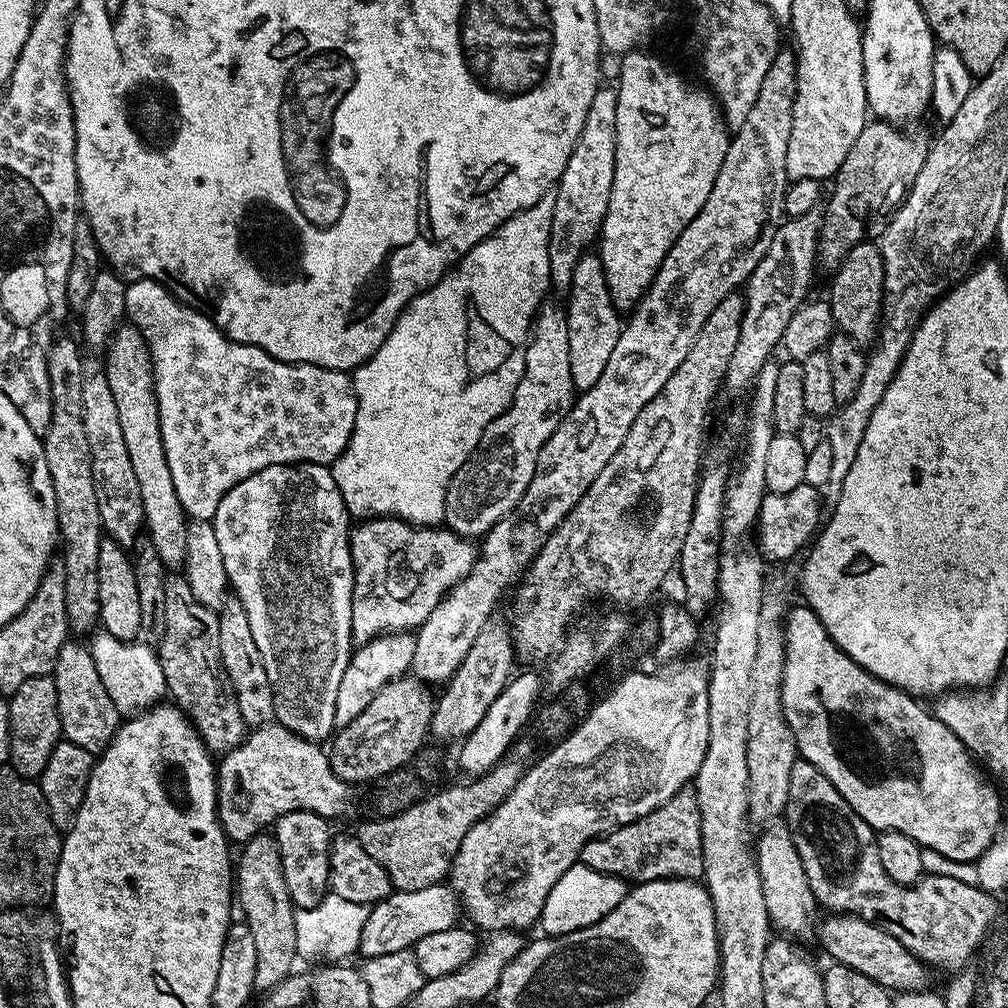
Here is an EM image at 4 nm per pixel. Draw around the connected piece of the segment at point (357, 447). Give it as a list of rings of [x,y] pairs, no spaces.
[[[545,198],[539,200],[535,208],[522,210],[518,216],[513,216],[511,221],[504,225],[502,230],[497,230],[480,243],[479,248],[472,249],[471,253],[464,257],[463,261],[456,265],[455,269],[449,271],[445,279],[441,280],[439,285],[431,289],[430,294],[421,294],[416,297],[415,301],[408,305],[407,309],[400,314],[398,326],[392,331],[390,342],[385,344],[383,349],[376,353],[375,357],[368,361],[367,365],[359,369],[358,375],[358,430],[352,433],[352,442],[350,445],[350,454],[343,457],[342,462],[337,463],[334,468],[336,485],[341,494],[344,495],[344,504],[348,507],[349,513],[356,518],[379,518],[382,516],[391,516],[398,520],[404,520],[407,524],[417,526],[428,526],[433,522],[439,521],[442,516],[442,490],[447,488],[450,474],[455,472],[457,467],[464,463],[474,447],[474,442],[480,439],[482,426],[487,424],[493,416],[501,416],[504,409],[510,406],[512,401],[512,392],[518,390],[518,382],[522,371],[522,336],[520,340],[520,328],[527,329],[530,324],[530,312],[528,316],[528,288],[548,288],[552,271],[550,270],[550,258],[548,257],[548,243],[550,242],[550,222],[552,221],[552,201]]]

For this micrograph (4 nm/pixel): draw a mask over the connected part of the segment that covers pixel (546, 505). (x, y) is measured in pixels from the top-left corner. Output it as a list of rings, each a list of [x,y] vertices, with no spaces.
[[[784,46],[776,53],[770,70],[766,70],[766,78],[762,78],[762,87],[758,89],[758,98],[754,98],[754,106],[750,106],[750,114],[746,114],[746,122],[742,122],[729,139],[722,170],[718,170],[718,178],[714,178],[706,206],[702,206],[700,213],[672,243],[672,249],[667,252],[663,264],[656,271],[651,286],[635,305],[630,322],[627,321],[621,329],[618,343],[598,382],[590,391],[577,397],[566,418],[559,423],[546,445],[542,446],[535,463],[534,475],[516,507],[489,532],[484,533],[470,574],[466,574],[462,582],[455,584],[442,598],[442,602],[438,602],[434,614],[426,618],[421,628],[415,629],[416,645],[410,669],[415,679],[440,686],[455,674],[458,666],[462,666],[462,658],[470,654],[470,646],[474,646],[478,630],[486,626],[486,618],[497,611],[496,603],[503,598],[504,591],[508,587],[511,589],[521,579],[532,559],[540,553],[541,546],[548,541],[550,533],[564,521],[570,510],[581,500],[582,494],[602,472],[602,467],[608,465],[610,458],[621,448],[634,419],[657,396],[671,374],[677,372],[711,311],[723,298],[737,291],[747,281],[748,275],[766,254],[784,216],[784,191],[790,183],[786,170],[786,150],[790,146],[795,101],[796,54],[791,47]]]

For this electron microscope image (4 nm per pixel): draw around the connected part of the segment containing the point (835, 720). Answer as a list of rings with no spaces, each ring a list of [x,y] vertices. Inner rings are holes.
[[[793,607],[787,613],[784,621],[784,673],[782,674],[782,710],[790,730],[794,734],[799,759],[818,766],[818,770],[822,770],[822,774],[826,774],[826,778],[830,778],[834,790],[838,790],[838,794],[842,794],[842,798],[846,798],[850,807],[877,833],[901,832],[906,834],[906,838],[914,838],[914,842],[918,842],[921,848],[929,853],[937,852],[938,855],[945,856],[946,859],[953,860],[956,864],[971,865],[991,846],[992,839],[998,835],[1002,828],[1000,825],[1000,796],[996,793],[995,786],[991,784],[993,781],[989,779],[985,769],[977,763],[972,753],[968,751],[968,747],[929,709],[927,712],[920,705],[923,703],[917,697],[911,696],[909,692],[903,692],[900,688],[895,688],[894,685],[886,683],[885,680],[880,680],[877,676],[871,676],[864,671],[862,666],[853,662],[832,641],[826,626],[822,626],[822,622],[816,617],[816,611],[813,608],[799,607]]]

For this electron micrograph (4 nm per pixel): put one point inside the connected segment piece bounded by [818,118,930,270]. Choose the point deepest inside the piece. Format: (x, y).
(878, 171)

